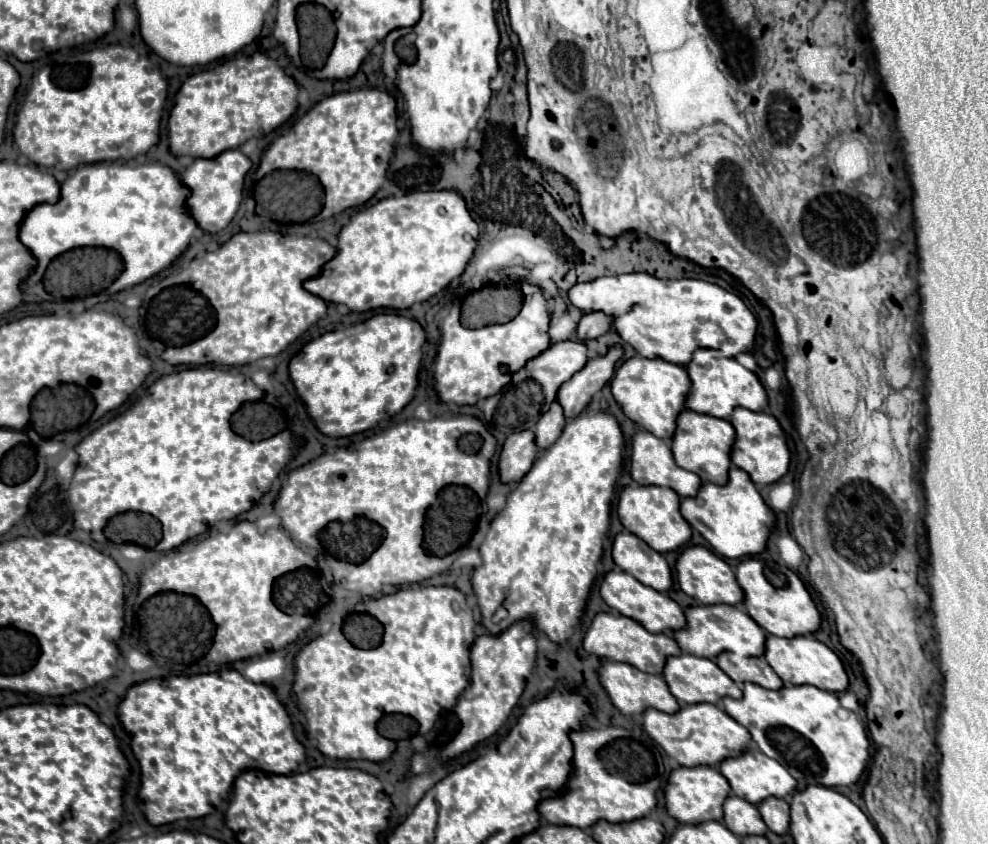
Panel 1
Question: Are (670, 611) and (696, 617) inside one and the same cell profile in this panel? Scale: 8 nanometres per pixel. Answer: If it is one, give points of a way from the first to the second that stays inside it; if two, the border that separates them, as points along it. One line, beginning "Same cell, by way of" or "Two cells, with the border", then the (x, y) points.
Two cells, with the border (669, 633), (671, 631), (675, 631), (675, 629), (683, 629), (683, 627), (685, 627), (685, 625), (687, 624), (687, 620), (684, 611)

